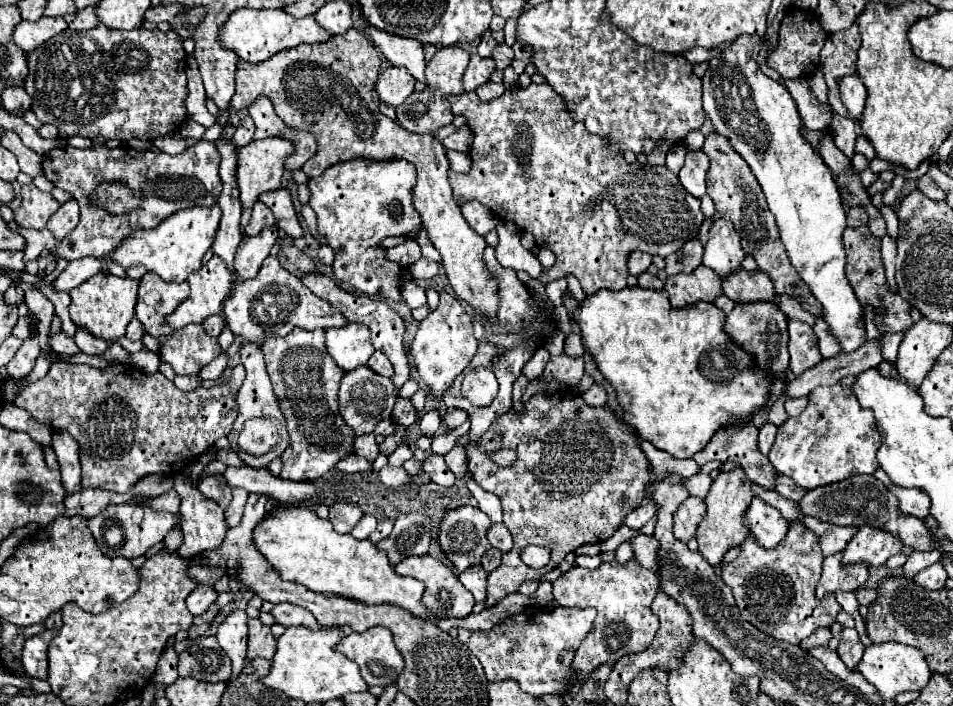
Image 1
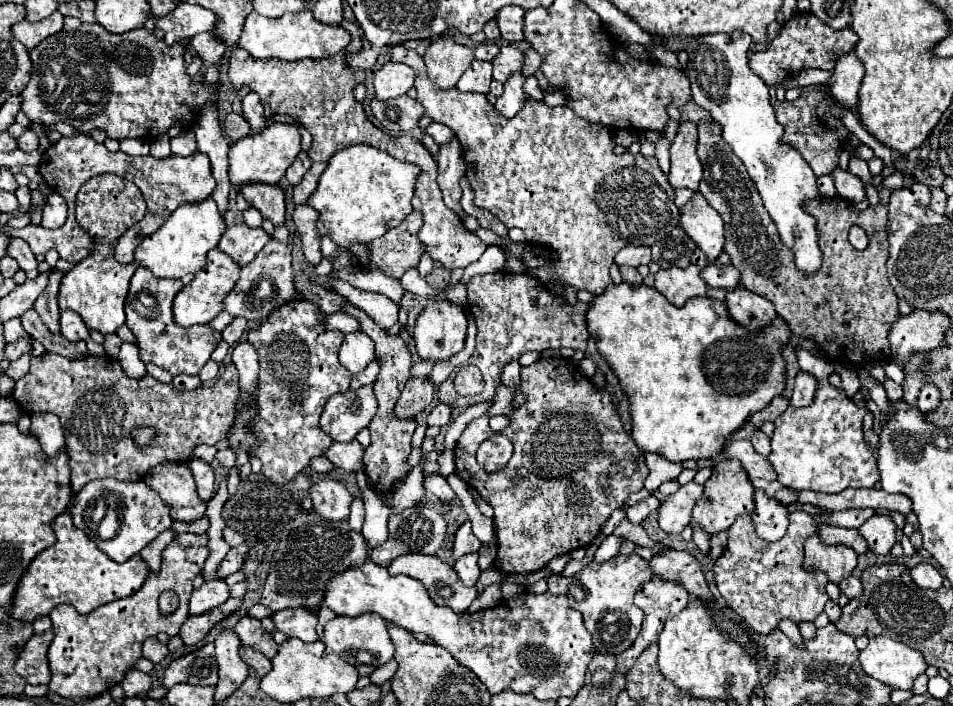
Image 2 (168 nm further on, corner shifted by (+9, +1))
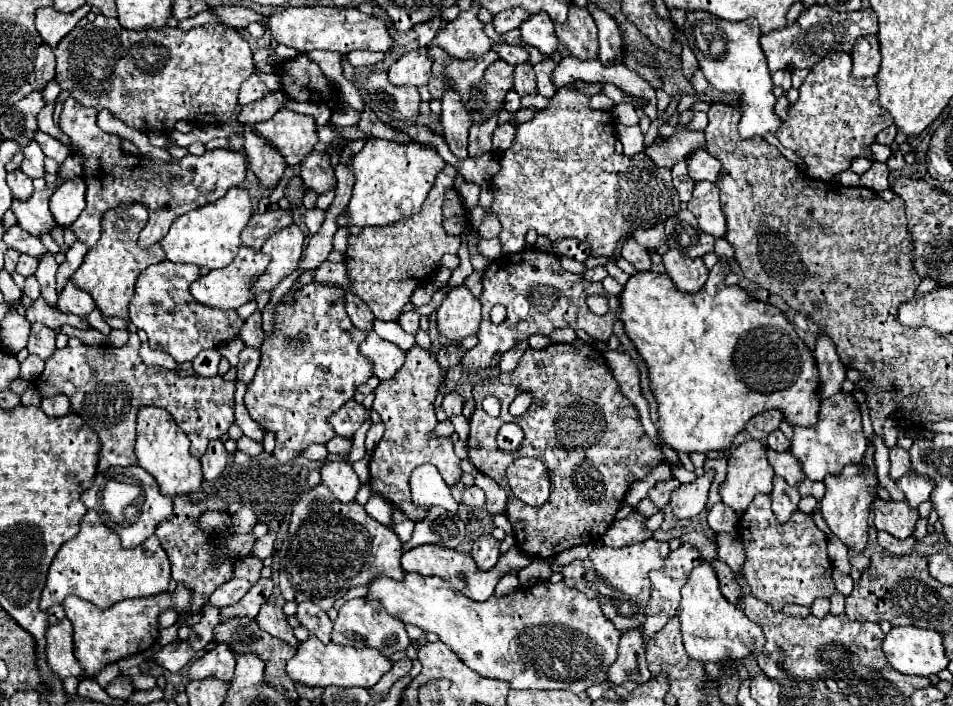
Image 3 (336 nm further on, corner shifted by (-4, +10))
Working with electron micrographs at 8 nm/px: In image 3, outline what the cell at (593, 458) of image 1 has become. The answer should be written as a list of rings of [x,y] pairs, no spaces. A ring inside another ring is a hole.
[[[580,338],[570,344],[550,344],[544,350],[528,348],[514,372],[500,372],[498,376],[478,382],[474,386],[474,400],[476,410],[470,418],[468,458],[476,466],[476,470],[494,480],[506,480],[506,470],[512,464],[512,460],[520,456],[532,456],[546,464],[548,474],[552,478],[552,494],[544,506],[528,506],[514,494],[508,494],[506,500],[506,516],[514,530],[516,548],[532,558],[548,560],[568,548],[596,542],[614,522],[614,514],[622,506],[624,496],[630,490],[630,484],[634,480],[646,478],[664,458],[664,452],[646,436],[640,424],[638,410],[628,402],[628,398],[622,396],[612,372],[606,366],[602,352]],[[520,390],[532,390],[534,402],[522,416],[512,416],[508,412],[508,406]],[[486,396],[496,396],[500,400],[502,412],[498,418],[492,418],[484,412],[482,400]],[[504,422],[520,424],[520,428],[524,430],[524,442],[516,452],[500,452],[496,446],[496,432]]]

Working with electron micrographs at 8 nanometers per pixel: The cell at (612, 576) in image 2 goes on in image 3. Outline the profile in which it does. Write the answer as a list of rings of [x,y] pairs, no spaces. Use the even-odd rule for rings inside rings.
[[[648,538],[644,542],[636,542],[624,548],[608,548],[608,546],[592,548],[586,560],[574,560],[568,566],[556,566],[554,558],[549,558],[547,561],[553,572],[564,574],[566,586],[574,586],[580,592],[584,592],[588,598],[596,598],[602,606],[604,616],[620,632],[628,632],[634,628],[642,628],[646,620],[644,606],[650,600],[648,572],[654,568],[662,568],[668,554],[670,554],[668,542],[658,542],[654,538]]]

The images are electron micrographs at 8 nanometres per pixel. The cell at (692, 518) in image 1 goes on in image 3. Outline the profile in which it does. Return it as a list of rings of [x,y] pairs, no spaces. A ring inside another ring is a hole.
[[[708,470],[706,474],[702,474],[694,482],[680,484],[680,488],[676,488],[672,492],[672,498],[670,498],[672,514],[676,518],[694,518],[694,516],[698,516],[706,506],[708,490],[710,490],[712,480],[714,480],[714,470]]]

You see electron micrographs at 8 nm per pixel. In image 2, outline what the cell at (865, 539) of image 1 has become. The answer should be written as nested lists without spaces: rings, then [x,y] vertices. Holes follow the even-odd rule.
[[[873,515],[859,527],[859,533],[869,543],[871,553],[877,553],[877,555],[889,555],[891,547],[897,541],[895,531],[897,527],[889,515]]]

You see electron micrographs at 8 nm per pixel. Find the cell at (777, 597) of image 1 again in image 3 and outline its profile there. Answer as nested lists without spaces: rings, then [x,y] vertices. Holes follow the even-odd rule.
[[[756,496],[740,516],[738,536],[746,552],[740,576],[750,586],[752,596],[770,604],[774,612],[786,604],[812,606],[814,600],[834,594],[834,568],[826,554],[826,534],[818,530],[812,514],[796,510],[788,524],[780,524],[770,510],[770,496]]]

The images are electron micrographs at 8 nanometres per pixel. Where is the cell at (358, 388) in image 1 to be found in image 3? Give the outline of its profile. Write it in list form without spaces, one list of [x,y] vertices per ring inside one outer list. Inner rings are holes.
[[[350,398],[338,412],[334,412],[330,416],[328,422],[332,424],[332,428],[336,430],[338,436],[350,438],[368,420],[368,416],[370,416],[370,412],[360,402]]]

